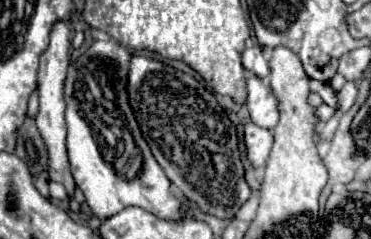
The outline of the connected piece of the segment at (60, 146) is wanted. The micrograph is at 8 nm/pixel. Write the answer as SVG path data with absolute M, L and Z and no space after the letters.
M57 22L51 32L51 42L47 52L41 56L39 64L39 112L37 112L37 128L43 136L43 142L47 146L49 154L49 180L55 180L65 186L67 194L73 196L75 192L75 182L69 170L69 158L67 158L67 128L65 128L65 96L63 96L63 86L65 86L65 76L69 68L69 28L71 22Z

